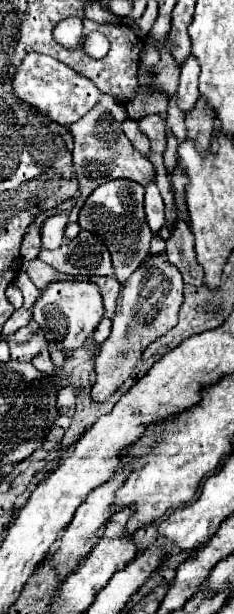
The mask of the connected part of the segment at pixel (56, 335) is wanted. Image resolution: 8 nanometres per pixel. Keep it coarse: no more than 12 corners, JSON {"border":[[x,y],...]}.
{"border":[[53,281],[33,305],[47,341],[71,353],[103,317],[97,283]]}

